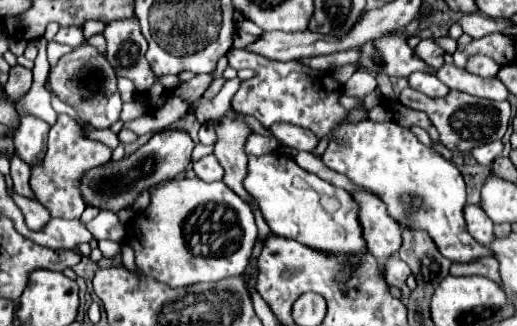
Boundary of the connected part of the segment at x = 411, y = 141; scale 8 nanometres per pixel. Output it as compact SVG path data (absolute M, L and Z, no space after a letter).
M232 48L228 52L228 63L232 68L255 70L255 76L243 80L231 100L235 112L255 116L265 128L267 124L283 120L311 130L317 138L327 136L329 146L321 158L325 166L345 174L355 186L377 196L387 206L387 214L403 228L427 232L445 258L463 262L491 256L489 248L475 244L465 228L465 182L461 172L433 146L421 144L409 128L403 128L393 120L349 122L349 112L339 104L343 84L337 82L331 72L311 70L301 60L277 62Z

